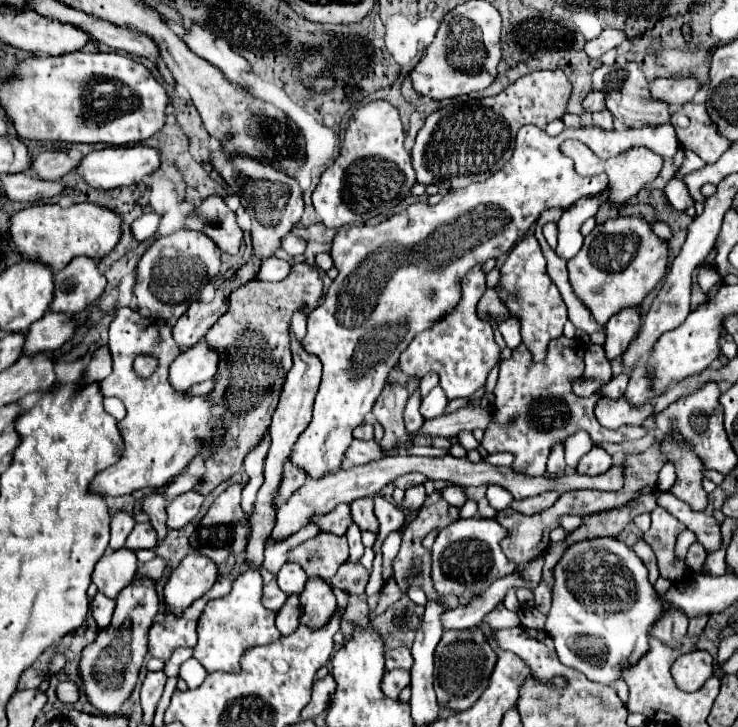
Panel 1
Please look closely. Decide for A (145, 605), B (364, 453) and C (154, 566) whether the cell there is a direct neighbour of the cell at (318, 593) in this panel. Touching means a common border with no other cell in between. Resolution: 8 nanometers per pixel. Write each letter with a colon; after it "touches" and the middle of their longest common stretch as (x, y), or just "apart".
A: apart
B: apart
C: apart

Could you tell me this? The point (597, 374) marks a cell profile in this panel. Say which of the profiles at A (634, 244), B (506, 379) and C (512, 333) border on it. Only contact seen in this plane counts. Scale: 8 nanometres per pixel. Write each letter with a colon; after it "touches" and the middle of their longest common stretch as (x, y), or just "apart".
A: apart
B: touches (580, 378)
C: apart

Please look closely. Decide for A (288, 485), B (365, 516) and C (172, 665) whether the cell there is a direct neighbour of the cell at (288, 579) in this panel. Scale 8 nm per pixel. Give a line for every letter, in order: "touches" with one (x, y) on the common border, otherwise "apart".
A: apart
B: apart
C: apart

